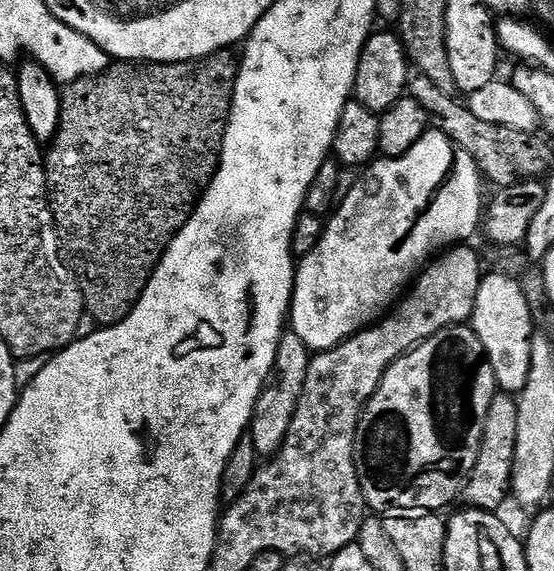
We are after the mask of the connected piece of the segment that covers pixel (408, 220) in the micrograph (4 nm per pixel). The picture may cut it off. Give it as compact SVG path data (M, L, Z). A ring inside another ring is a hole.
M436 129L426 131L425 136L403 157L399 157L398 159L378 158L362 175L365 176L362 177L361 183L355 184L350 189L349 196L346 199L344 196L340 200L339 206L332 212L328 222L325 223L324 237L321 239L319 245L310 255L304 256L295 267L293 306L291 308L291 331L313 353L335 349L339 344L346 343L353 335L360 334L366 327L373 326L374 323L378 322L406 294L407 288L416 280L419 272L434 256L454 245L461 245L469 241L469 238L476 231L478 234L479 228L483 223L483 199L481 203L482 173L475 165L471 153L467 153L463 149L456 147L446 135L439 133Z

